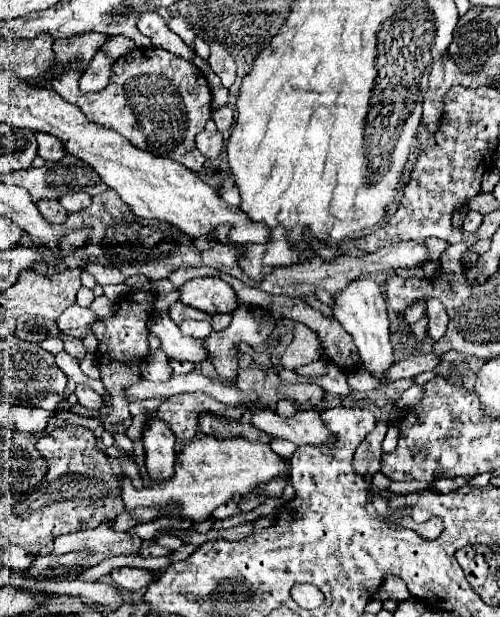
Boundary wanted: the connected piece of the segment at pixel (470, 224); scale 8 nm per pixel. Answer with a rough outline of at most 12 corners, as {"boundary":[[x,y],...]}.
{"boundary":[[470,211],[462,229],[474,233],[482,225],[482,213]]}

